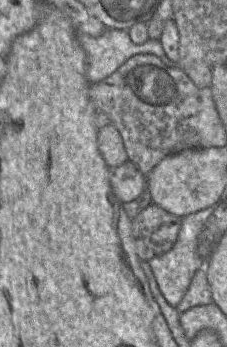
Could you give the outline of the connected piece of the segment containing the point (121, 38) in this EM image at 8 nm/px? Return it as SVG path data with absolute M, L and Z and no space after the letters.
M107 28L99 37L78 32L77 39L86 53L86 76L89 83L102 81L137 54L153 54L165 65L179 67L167 57L160 40L148 38L142 44L135 44L126 30Z

